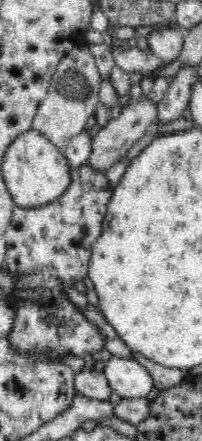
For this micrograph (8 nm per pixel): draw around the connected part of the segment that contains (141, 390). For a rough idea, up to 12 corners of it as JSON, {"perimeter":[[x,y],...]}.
{"perimeter":[[112,356],[103,375],[123,400],[146,398],[150,372],[134,359]]}

